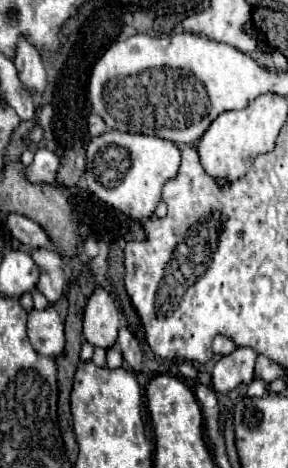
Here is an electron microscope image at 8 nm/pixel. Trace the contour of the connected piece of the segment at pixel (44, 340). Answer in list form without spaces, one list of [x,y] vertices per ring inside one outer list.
[[[48,306],[28,312],[28,338],[36,352],[56,358],[64,348],[64,322],[58,312]]]

